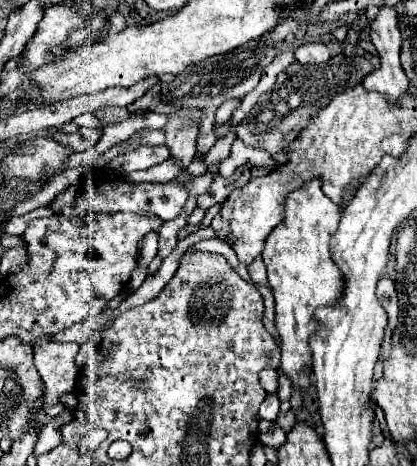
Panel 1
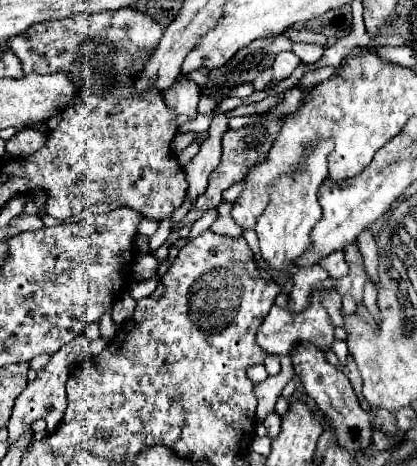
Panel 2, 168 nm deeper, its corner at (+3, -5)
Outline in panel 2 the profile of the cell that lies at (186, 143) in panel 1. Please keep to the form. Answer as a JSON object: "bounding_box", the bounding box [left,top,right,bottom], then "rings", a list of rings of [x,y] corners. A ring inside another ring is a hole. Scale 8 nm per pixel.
{"bounding_box":[163,81,199,119],"rings":[[[187,81],[183,85],[173,85],[163,91],[163,99],[179,115],[189,115],[191,119],[195,119],[199,103],[199,87],[193,81]]]}

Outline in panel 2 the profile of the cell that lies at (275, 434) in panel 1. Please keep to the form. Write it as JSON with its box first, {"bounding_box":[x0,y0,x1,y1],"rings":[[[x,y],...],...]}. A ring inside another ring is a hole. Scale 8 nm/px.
{"bounding_box":[263,411,281,439],"rings":[[[273,411],[273,413],[269,413],[269,415],[265,417],[263,425],[265,425],[265,429],[267,429],[269,437],[273,439],[273,437],[277,437],[277,433],[281,431],[281,417],[279,417],[279,415]]]}

